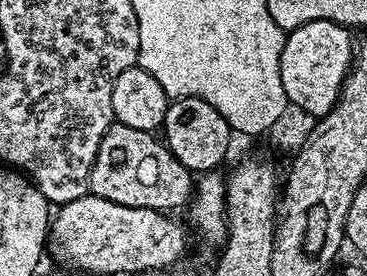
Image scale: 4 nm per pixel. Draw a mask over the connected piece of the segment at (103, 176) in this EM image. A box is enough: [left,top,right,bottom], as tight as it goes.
[90,124,195,211]

